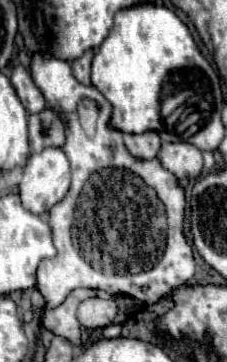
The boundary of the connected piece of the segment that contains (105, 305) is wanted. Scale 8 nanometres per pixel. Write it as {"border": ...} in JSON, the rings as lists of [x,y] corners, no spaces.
{"border":[[[89,297],[77,309],[77,319],[87,329],[107,327],[115,321],[115,317],[117,317],[117,305],[115,305],[113,299]]]}

